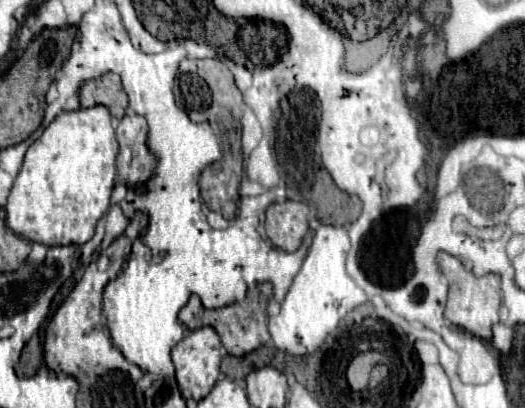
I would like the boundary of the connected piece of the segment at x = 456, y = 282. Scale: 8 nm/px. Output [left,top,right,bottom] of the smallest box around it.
[437,252,501,340]

